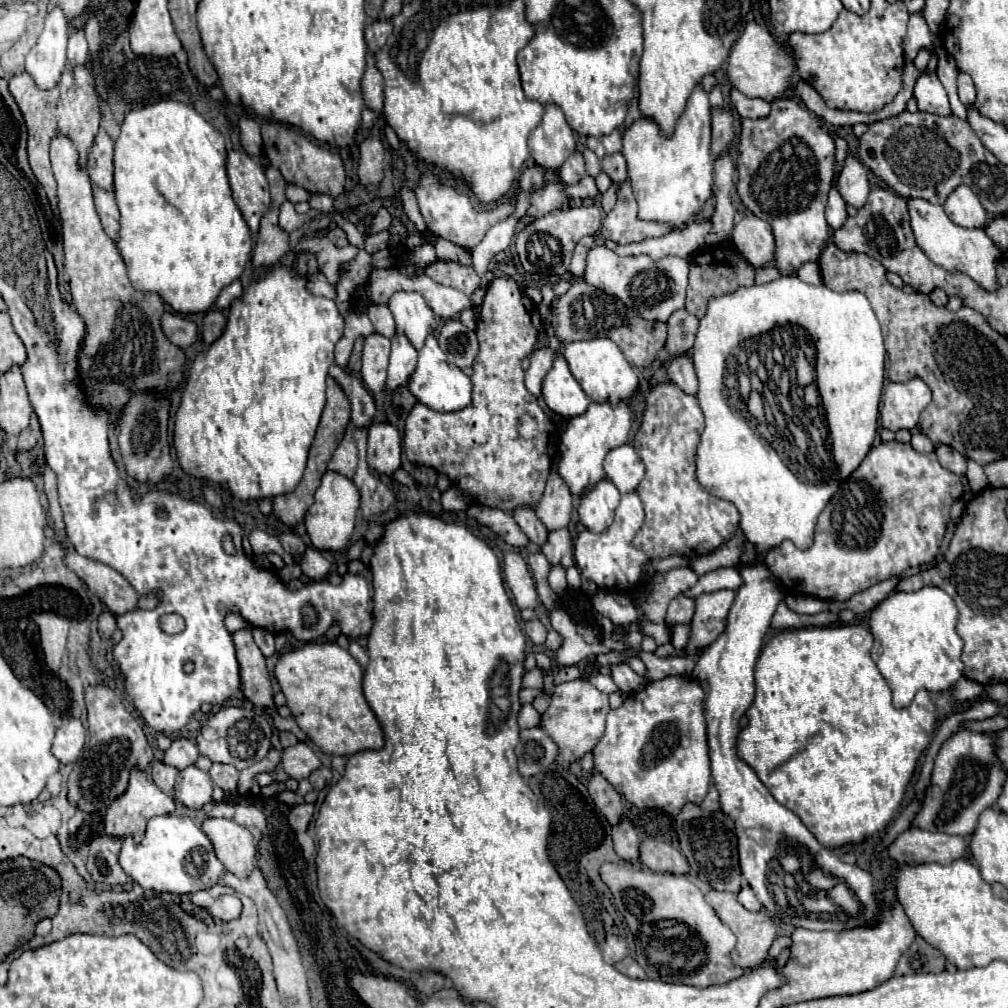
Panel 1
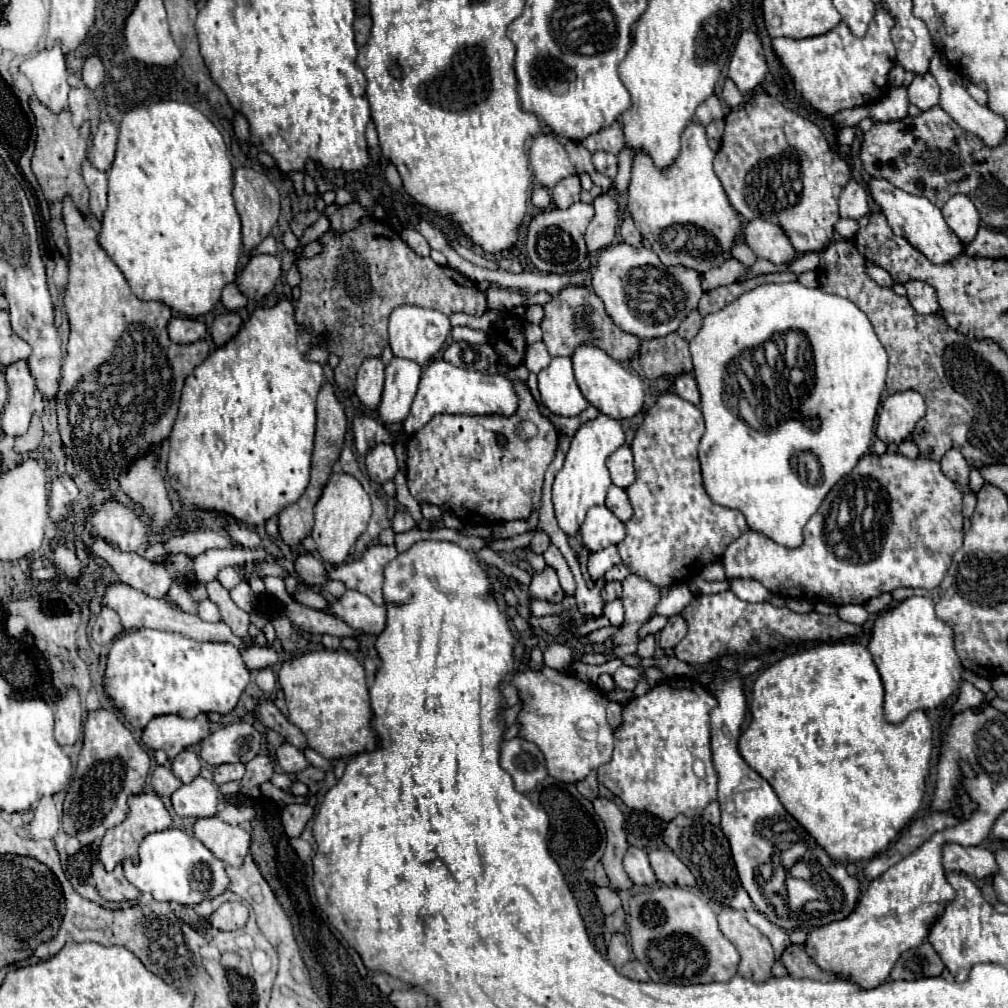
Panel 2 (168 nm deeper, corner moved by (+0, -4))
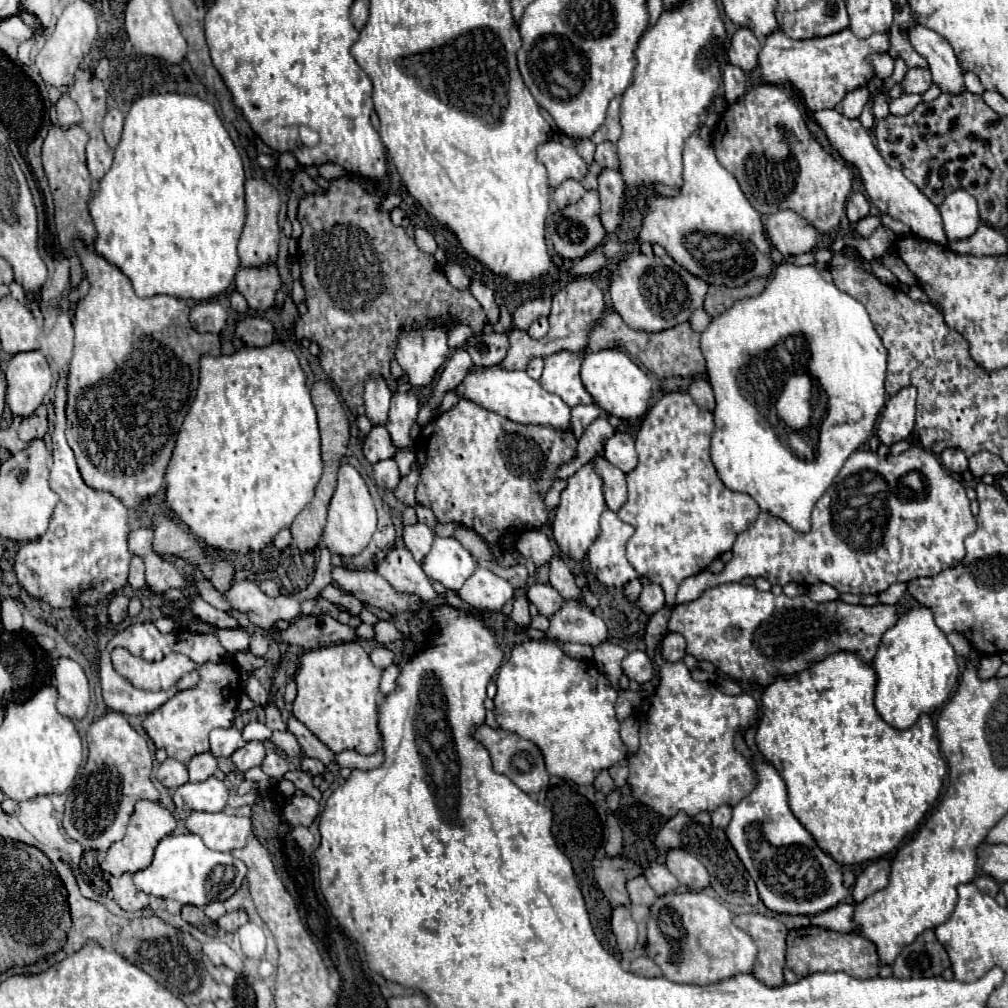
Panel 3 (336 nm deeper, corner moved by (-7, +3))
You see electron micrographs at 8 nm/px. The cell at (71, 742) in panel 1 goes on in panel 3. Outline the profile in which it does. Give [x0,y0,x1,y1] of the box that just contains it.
[54,657,90,719]

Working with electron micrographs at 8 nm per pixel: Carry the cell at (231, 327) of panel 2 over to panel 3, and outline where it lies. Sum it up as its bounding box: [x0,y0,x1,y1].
[236,317,276,347]

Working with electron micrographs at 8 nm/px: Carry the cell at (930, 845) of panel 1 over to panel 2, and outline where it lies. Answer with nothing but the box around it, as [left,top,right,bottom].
[943,842,997,880]

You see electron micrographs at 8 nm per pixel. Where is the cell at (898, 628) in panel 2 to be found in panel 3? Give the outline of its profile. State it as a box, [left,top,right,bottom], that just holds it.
[872,607,958,729]

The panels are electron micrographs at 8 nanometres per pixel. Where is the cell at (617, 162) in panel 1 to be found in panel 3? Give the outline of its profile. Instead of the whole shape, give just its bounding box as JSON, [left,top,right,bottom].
[594,141,618,169]

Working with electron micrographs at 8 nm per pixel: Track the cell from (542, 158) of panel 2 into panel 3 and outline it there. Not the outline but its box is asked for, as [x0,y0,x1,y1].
[538,141,588,189]

